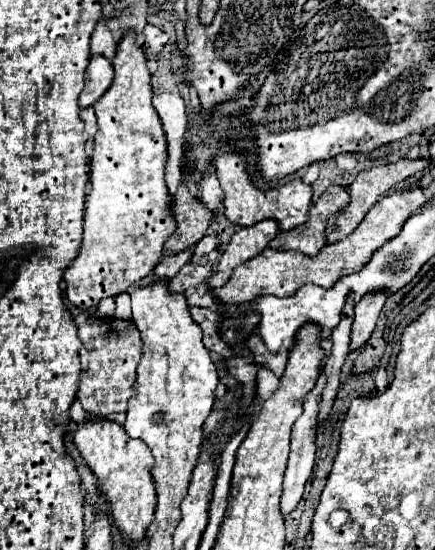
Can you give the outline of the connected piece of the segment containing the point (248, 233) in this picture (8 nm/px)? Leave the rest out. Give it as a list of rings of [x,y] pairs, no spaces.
[[[265,219],[257,225],[239,229],[231,237],[227,249],[223,251],[223,255],[217,263],[217,271],[207,279],[209,289],[213,291],[217,287],[223,287],[229,281],[233,269],[239,267],[241,263],[245,263],[247,259],[255,257],[257,253],[261,253],[277,233],[279,233],[279,227],[277,227],[277,221],[273,221],[273,219]]]

